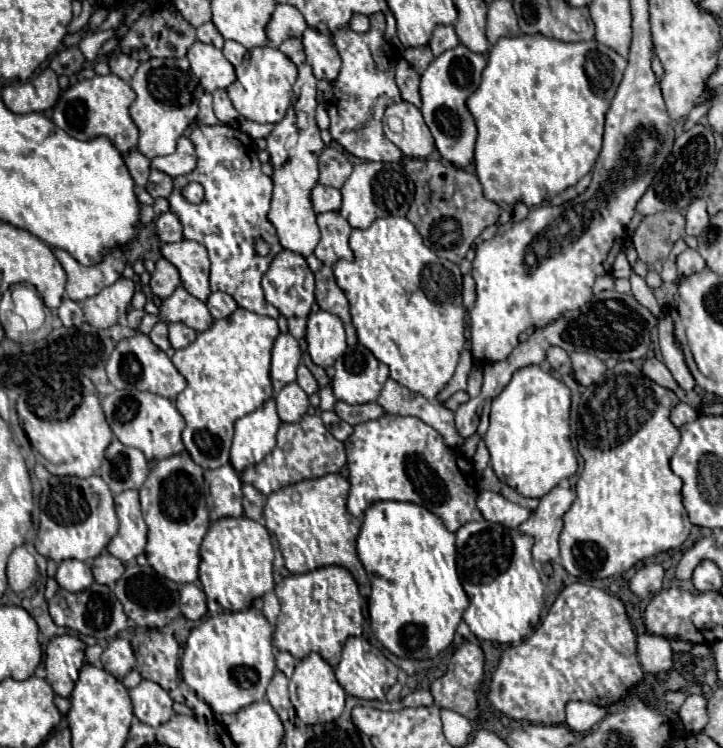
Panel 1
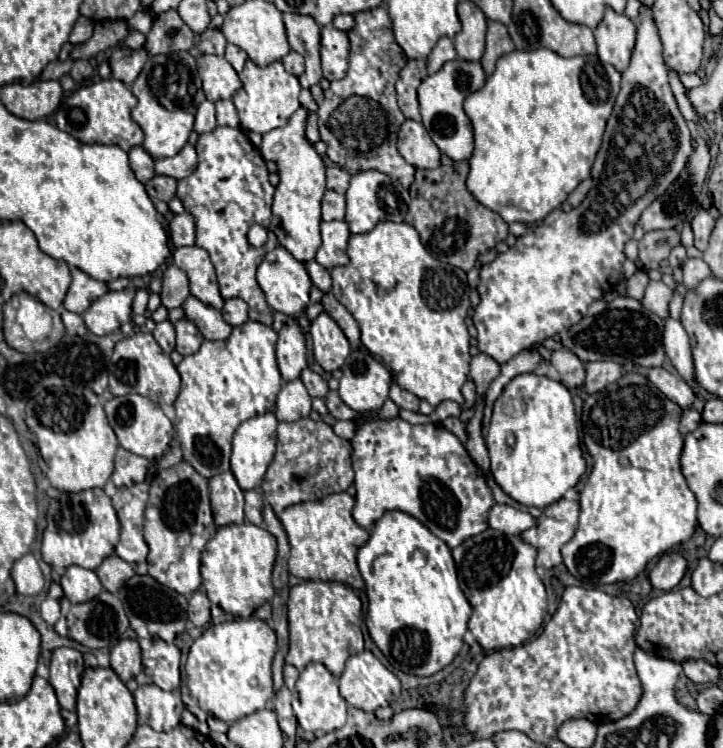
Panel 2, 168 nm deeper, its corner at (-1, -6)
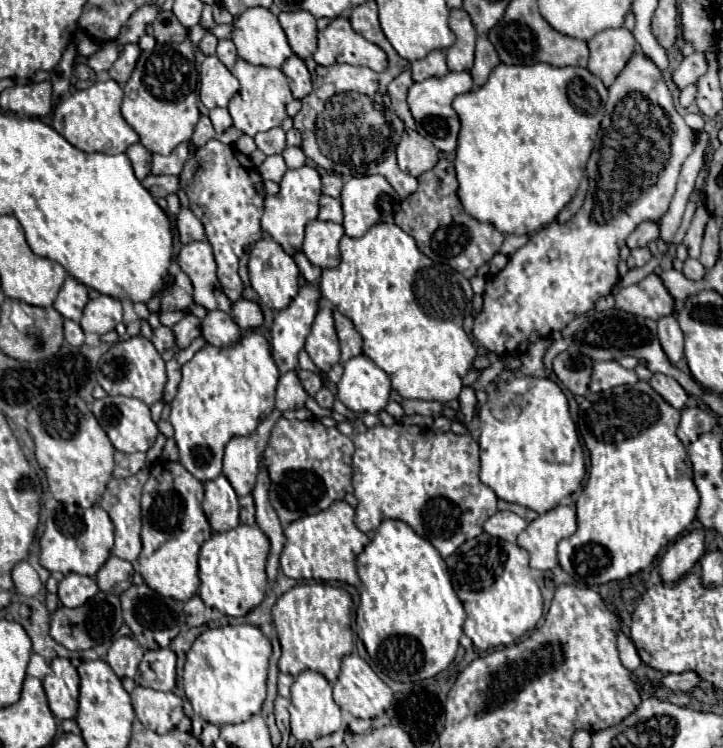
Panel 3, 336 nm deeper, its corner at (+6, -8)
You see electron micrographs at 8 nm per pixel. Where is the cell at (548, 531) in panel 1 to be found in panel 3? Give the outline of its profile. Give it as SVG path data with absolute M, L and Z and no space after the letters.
M555 506L537 516L519 536L517 544L531 554L531 568L551 570L557 566L557 544L577 528L573 506Z

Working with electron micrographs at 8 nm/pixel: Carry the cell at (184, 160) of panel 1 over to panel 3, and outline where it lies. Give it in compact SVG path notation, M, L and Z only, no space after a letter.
M179 144L167 156L153 154L153 168L151 168L151 172L153 174L171 174L171 176L177 176L183 170L187 158L189 158L189 146L187 144Z

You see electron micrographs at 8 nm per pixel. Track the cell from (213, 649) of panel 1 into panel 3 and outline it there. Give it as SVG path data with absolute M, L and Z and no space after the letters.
M235 624L225 628L205 630L187 652L183 668L185 696L193 706L194 718L217 726L245 722L247 718L261 714L261 706L267 694L267 664L271 658L271 642L253 624Z

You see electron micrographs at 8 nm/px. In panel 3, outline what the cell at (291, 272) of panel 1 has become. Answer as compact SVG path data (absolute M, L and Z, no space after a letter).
M263 238L259 240L249 254L249 280L253 290L259 294L261 304L265 304L267 308L279 312L283 310L299 292L299 268L295 264L295 260L283 252L283 248L271 240L271 238Z

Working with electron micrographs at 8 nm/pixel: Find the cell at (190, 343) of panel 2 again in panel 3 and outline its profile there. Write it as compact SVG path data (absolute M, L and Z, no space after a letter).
M187 314L183 320L179 320L175 326L173 326L173 334L175 334L175 344L179 350L187 348L195 338L201 336L201 330L199 330L199 324L201 320L195 318L193 314Z

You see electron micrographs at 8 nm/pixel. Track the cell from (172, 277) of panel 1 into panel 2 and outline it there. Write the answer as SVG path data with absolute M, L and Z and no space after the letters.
M168 266L164 276L162 276L162 304L172 310L184 304L184 300L190 296L190 286L188 286L188 276L184 270L178 266Z

